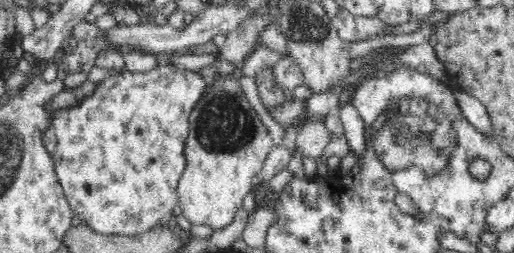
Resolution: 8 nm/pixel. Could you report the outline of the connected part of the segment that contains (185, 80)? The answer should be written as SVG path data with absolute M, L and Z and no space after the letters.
M163 60L158 68L154 68L154 70L149 70L148 72L134 73L126 70L121 74L111 75L109 78L105 78L102 82L99 82L93 88L93 91L77 103L76 106L56 110L50 114L50 125L43 138L44 147L54 157L56 173L58 173L58 178L60 178L64 196L68 199L75 215L82 219L82 224L87 225L100 234L134 236L146 233L154 226L168 219L179 198L177 186L186 162L184 145L185 139L189 135L189 112L192 110L194 103L199 101L200 97L203 97L202 93L207 82L198 72L174 68L167 61Z

